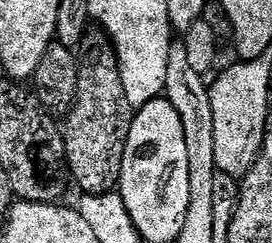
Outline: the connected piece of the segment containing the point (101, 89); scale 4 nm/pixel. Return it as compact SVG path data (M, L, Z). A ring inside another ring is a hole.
M87 29L76 55L79 79L76 81L74 104L64 118L62 130L66 164L70 167L73 185L78 185L82 194L108 194L118 188L120 168L124 164L124 144L128 144L135 107L130 106L128 96L124 96L118 54L105 30Z

